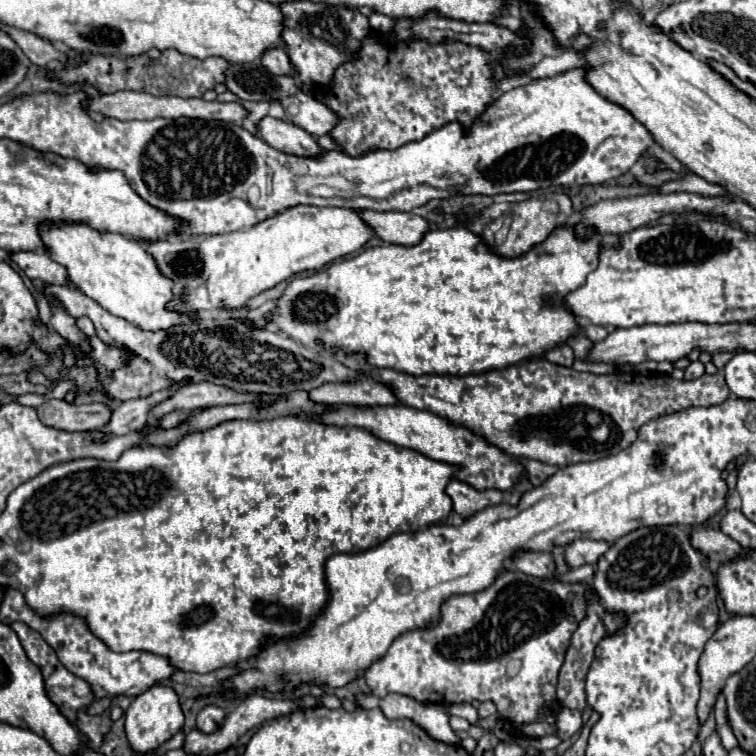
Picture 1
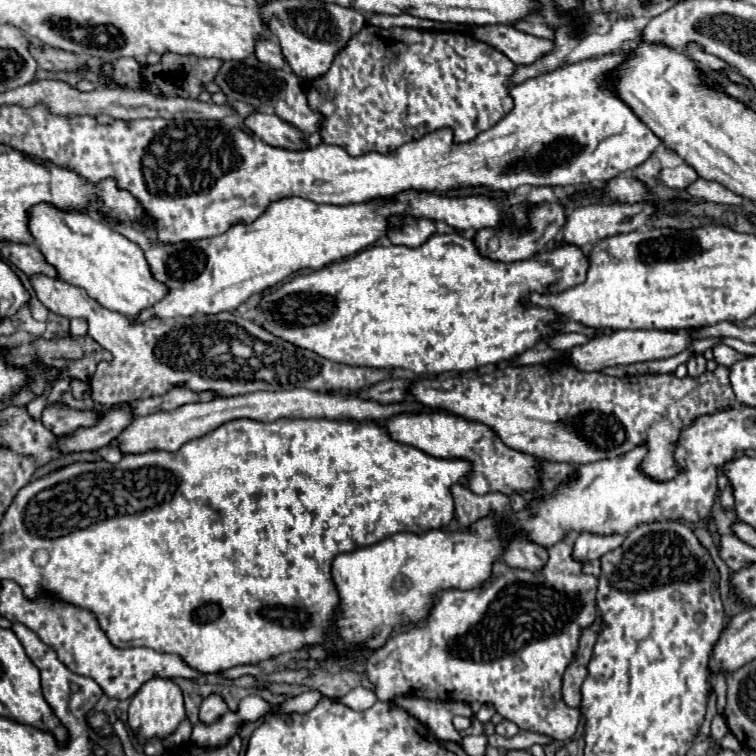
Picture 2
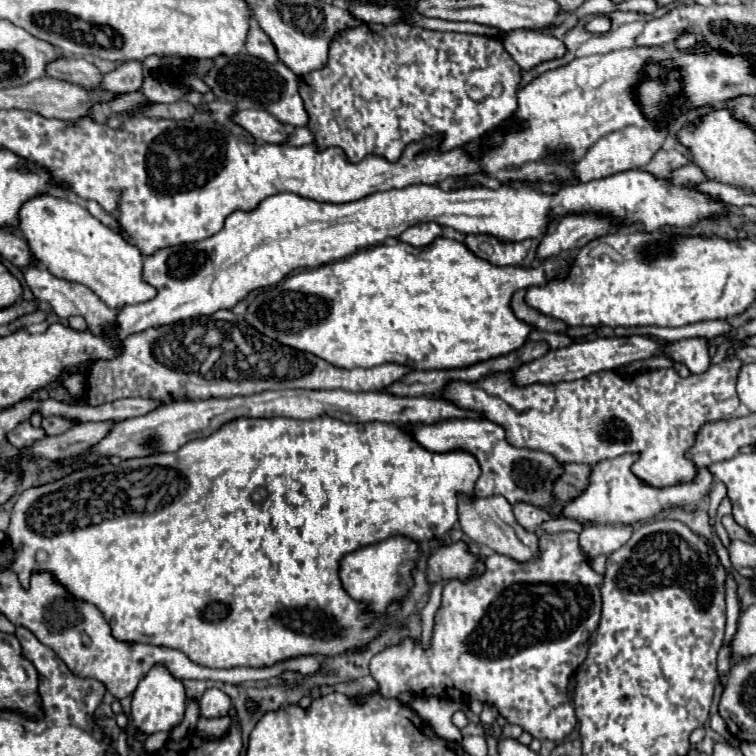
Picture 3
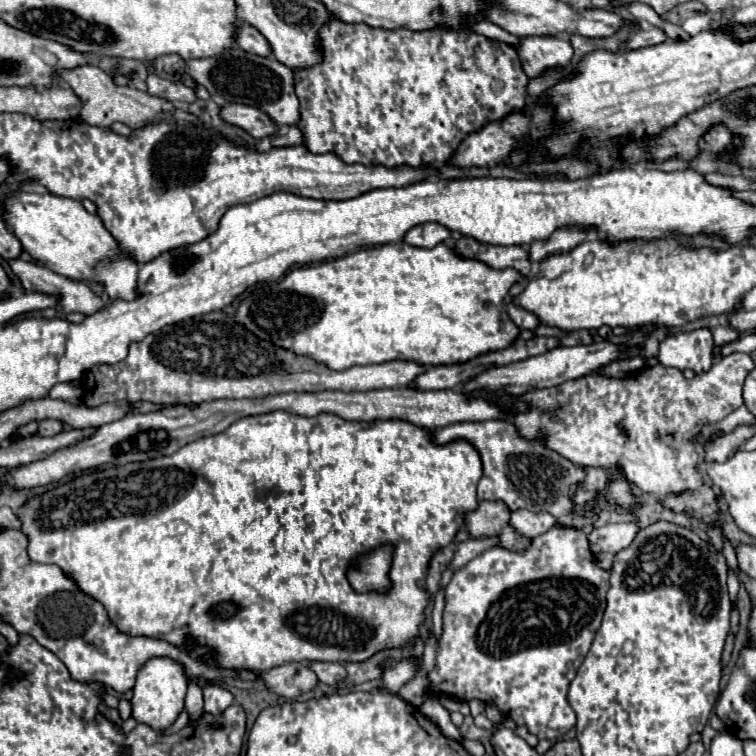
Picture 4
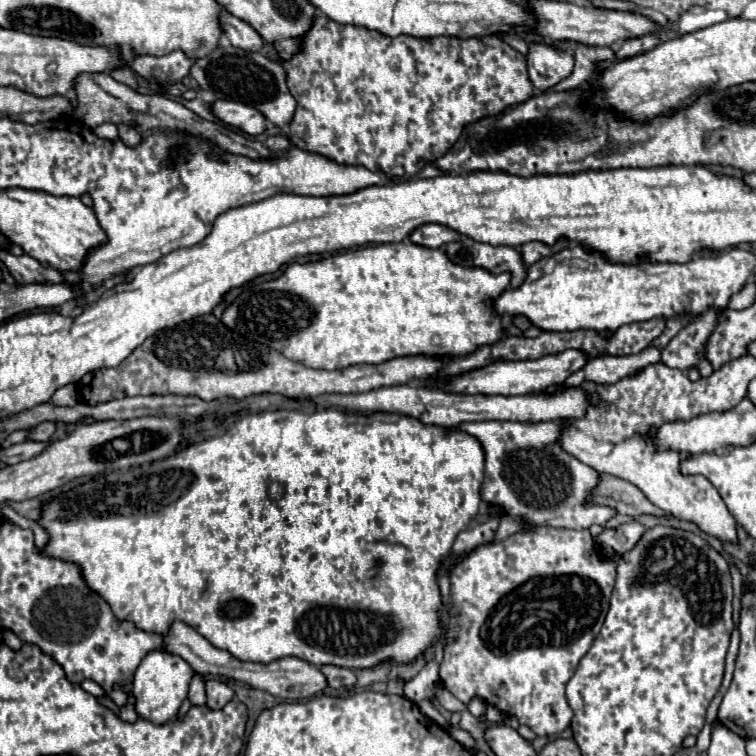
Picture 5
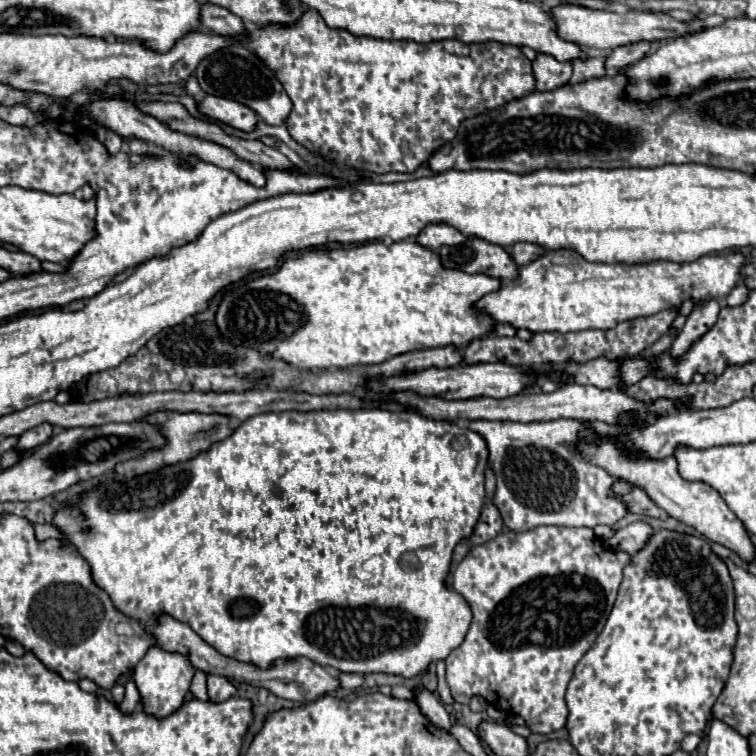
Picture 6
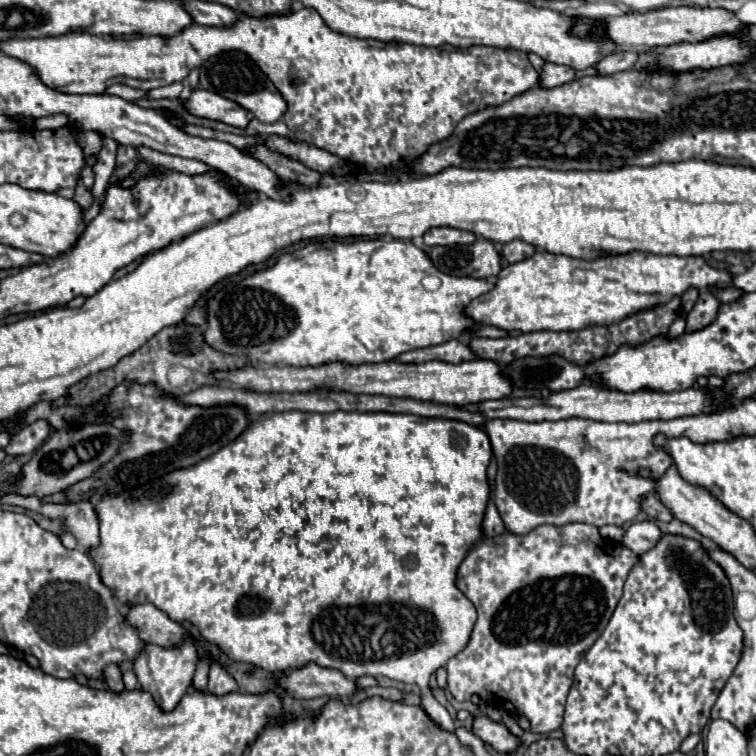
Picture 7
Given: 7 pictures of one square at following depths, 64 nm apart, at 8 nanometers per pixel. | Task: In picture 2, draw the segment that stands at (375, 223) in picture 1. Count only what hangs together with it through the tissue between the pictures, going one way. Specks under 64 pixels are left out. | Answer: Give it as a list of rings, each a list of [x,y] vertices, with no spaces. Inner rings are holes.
[[[402,218],[390,220],[388,238],[392,244],[404,244],[410,248],[422,246],[432,234],[436,234],[436,226],[432,220],[426,218],[410,218],[402,228]]]

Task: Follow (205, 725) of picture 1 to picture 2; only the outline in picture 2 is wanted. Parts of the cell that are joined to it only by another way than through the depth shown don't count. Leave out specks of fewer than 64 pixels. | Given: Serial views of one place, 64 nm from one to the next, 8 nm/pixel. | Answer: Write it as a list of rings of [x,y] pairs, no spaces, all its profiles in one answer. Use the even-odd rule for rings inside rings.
[[[210,694],[204,698],[202,706],[200,706],[200,720],[210,724],[214,720],[218,720],[220,716],[224,716],[228,712],[228,704],[224,702],[224,698],[220,694]]]

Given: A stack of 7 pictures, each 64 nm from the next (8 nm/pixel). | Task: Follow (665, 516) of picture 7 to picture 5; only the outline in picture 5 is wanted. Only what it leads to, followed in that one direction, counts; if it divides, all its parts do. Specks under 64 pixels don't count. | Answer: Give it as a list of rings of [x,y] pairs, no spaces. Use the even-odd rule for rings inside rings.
[[[600,474],[600,484],[594,488],[592,498],[596,504],[606,504],[616,508],[620,514],[652,514],[652,516],[664,516],[666,512],[654,506],[634,484],[614,478],[610,474]]]

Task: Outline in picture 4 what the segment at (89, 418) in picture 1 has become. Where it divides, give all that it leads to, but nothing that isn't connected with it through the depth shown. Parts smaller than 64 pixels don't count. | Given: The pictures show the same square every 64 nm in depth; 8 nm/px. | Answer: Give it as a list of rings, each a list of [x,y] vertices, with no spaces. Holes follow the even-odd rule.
[[[42,420],[38,424],[38,436],[46,438],[46,436],[56,436],[62,430],[62,422],[58,420]]]

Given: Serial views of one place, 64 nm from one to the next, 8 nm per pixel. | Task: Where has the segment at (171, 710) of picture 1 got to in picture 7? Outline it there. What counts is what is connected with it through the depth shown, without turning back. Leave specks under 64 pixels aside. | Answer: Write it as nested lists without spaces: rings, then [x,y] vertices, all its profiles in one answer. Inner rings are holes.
[[[186,634],[182,646],[174,646],[174,648],[144,644],[144,648],[134,660],[134,672],[138,676],[140,688],[148,690],[162,710],[172,710],[180,702],[180,698],[186,694],[188,686],[192,684],[196,664],[198,664],[198,648],[192,636]]]

